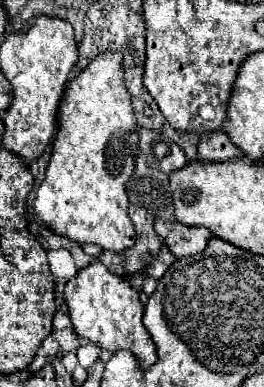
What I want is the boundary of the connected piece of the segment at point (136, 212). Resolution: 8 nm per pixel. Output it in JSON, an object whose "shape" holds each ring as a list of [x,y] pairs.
{"shape":[[[128,207],[128,217],[134,223],[136,229],[136,245],[122,251],[122,253],[114,253],[114,251],[102,251],[98,255],[98,261],[104,263],[112,273],[116,275],[132,275],[142,271],[160,251],[162,247],[162,239],[156,235],[154,231],[154,217],[144,211],[142,207]]]}

